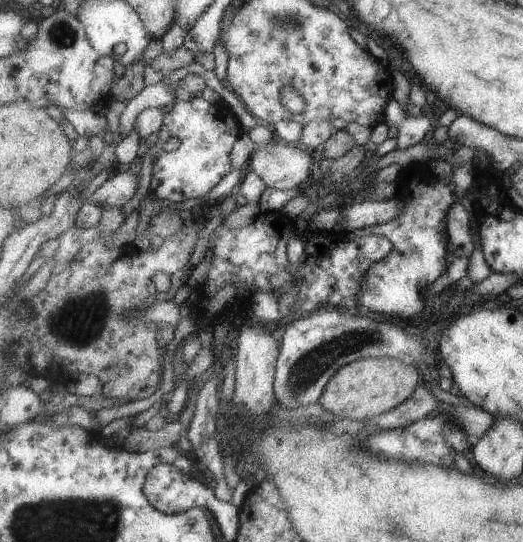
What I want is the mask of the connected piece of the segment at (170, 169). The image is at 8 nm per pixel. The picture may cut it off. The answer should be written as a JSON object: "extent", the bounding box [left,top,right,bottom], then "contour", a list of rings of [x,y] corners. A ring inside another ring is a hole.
{"extent":[150,97,244,203],"contour":[[[195,97],[189,102],[180,102],[165,115],[165,124],[159,131],[159,140],[152,147],[156,153],[150,192],[160,199],[184,203],[186,199],[204,197],[216,185],[230,175],[232,151],[244,133],[236,115],[223,102],[212,104],[204,97]],[[178,137],[181,146],[173,151],[166,151],[166,143]]]}

